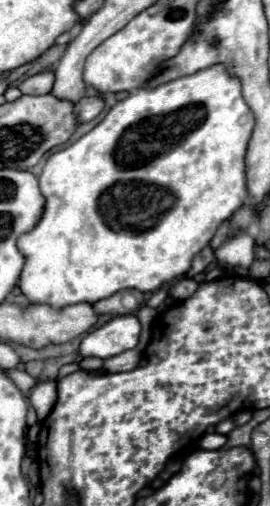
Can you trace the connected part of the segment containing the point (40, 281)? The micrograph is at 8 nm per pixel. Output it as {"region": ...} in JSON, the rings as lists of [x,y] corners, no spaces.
{"region":[[[222,64],[210,66],[192,76],[182,76],[178,80],[160,84],[158,88],[152,88],[152,90],[140,88],[132,92],[128,98],[120,100],[114,108],[110,108],[110,112],[104,116],[104,120],[96,128],[92,128],[80,140],[76,140],[74,144],[66,146],[60,152],[54,152],[48,158],[40,176],[40,190],[46,198],[44,214],[40,222],[34,226],[34,230],[18,238],[18,248],[26,256],[26,266],[18,282],[18,288],[22,290],[22,294],[28,298],[30,304],[48,304],[60,310],[64,306],[78,304],[78,302],[94,304],[126,288],[134,288],[140,292],[154,292],[162,288],[164,284],[172,284],[174,280],[186,276],[186,272],[192,266],[192,258],[202,248],[208,246],[218,226],[226,222],[248,200],[246,176],[244,176],[244,154],[246,154],[248,140],[252,136],[252,128],[254,128],[254,114],[242,98],[240,80],[230,76]]]}

